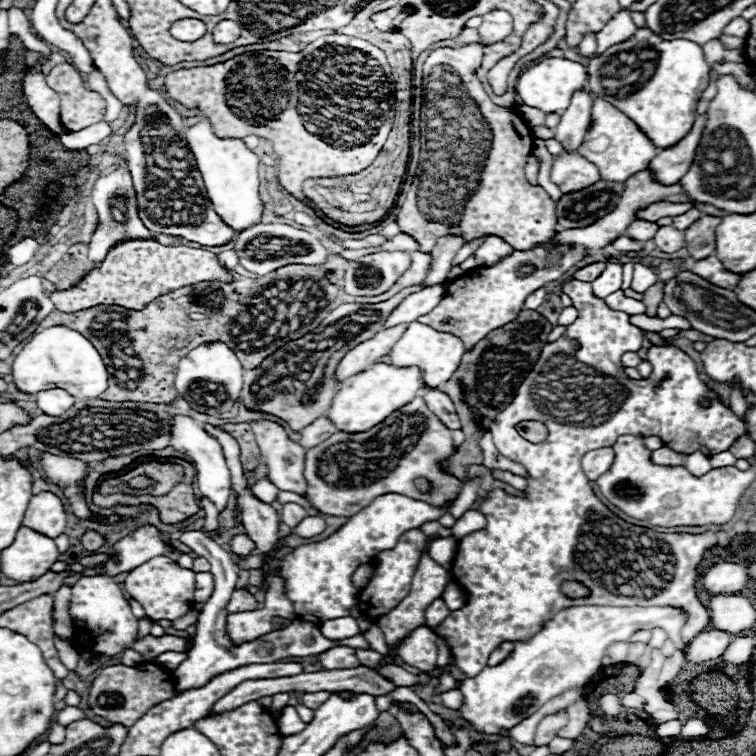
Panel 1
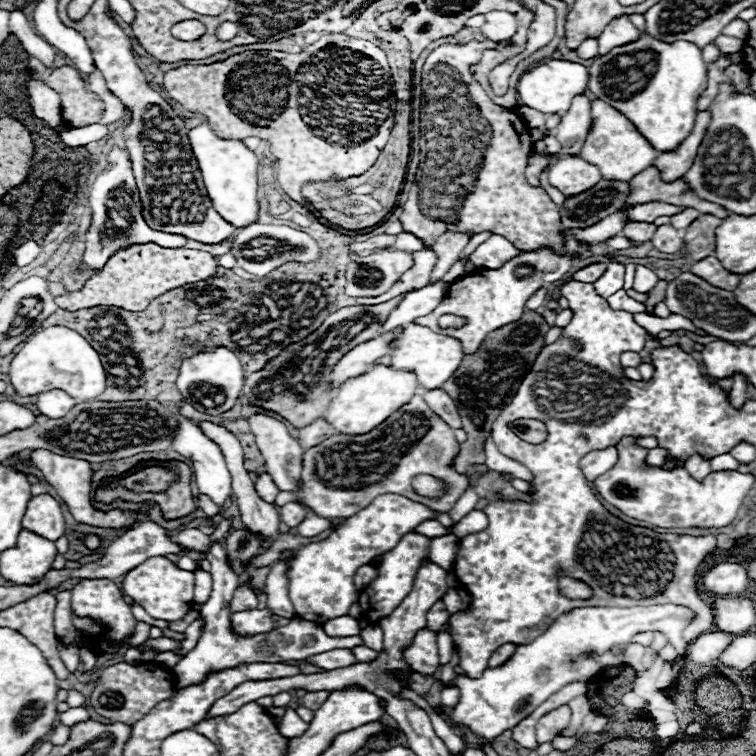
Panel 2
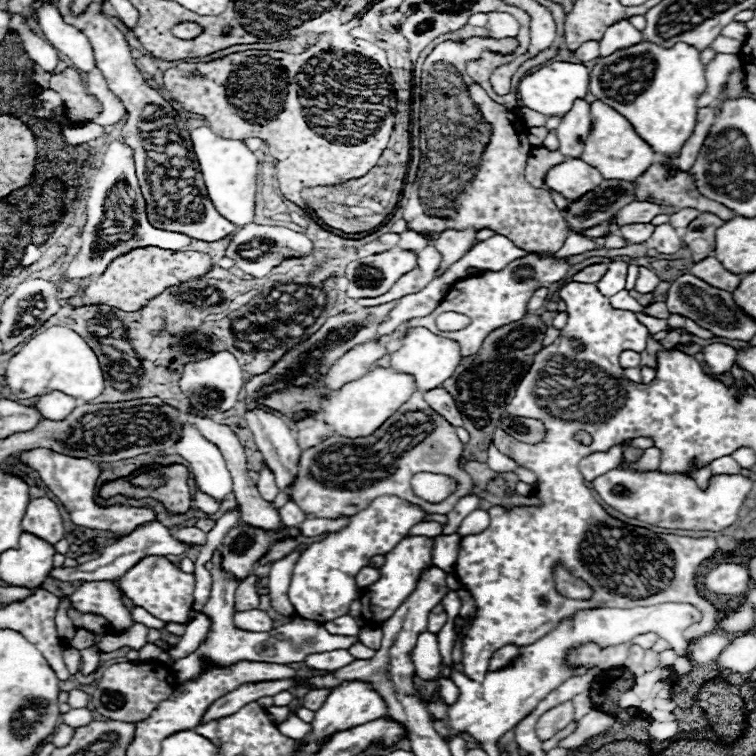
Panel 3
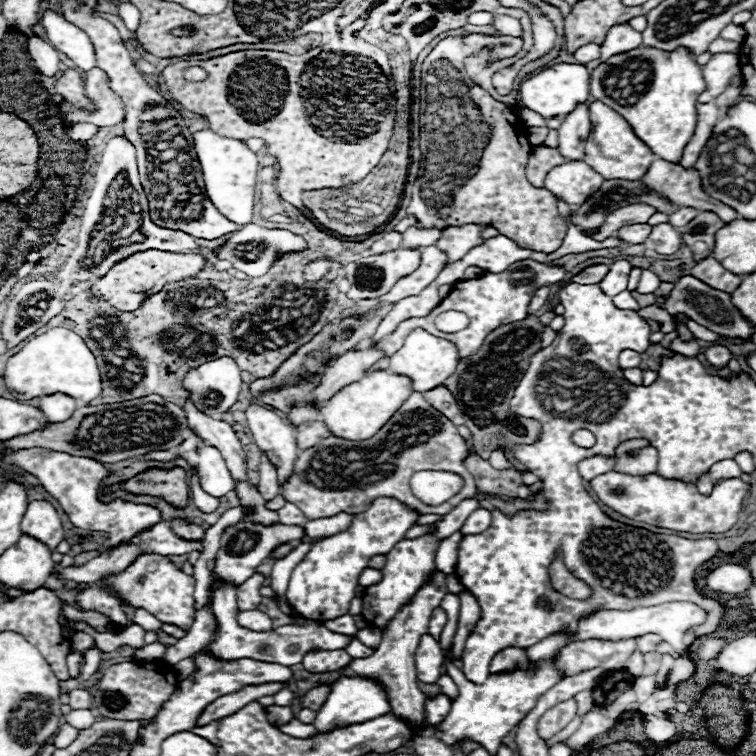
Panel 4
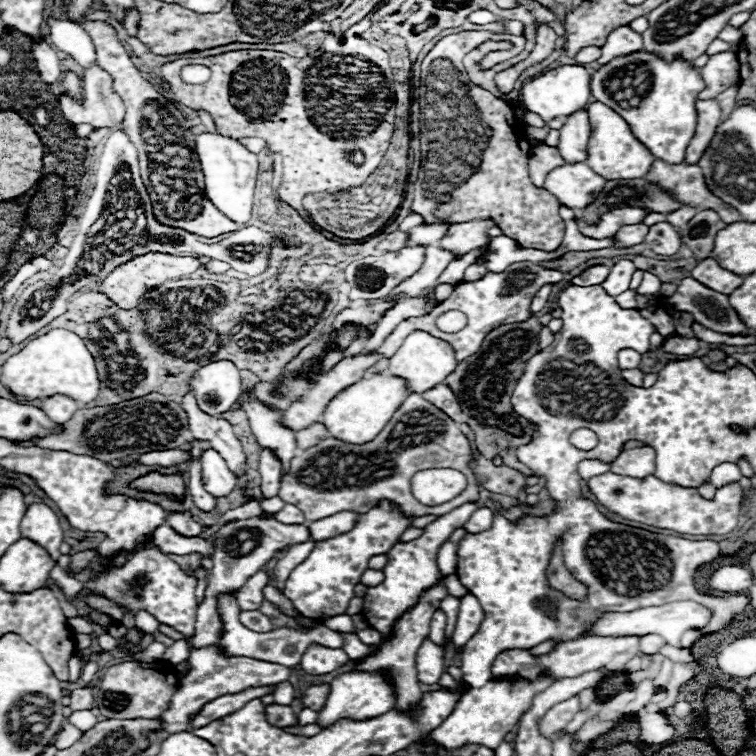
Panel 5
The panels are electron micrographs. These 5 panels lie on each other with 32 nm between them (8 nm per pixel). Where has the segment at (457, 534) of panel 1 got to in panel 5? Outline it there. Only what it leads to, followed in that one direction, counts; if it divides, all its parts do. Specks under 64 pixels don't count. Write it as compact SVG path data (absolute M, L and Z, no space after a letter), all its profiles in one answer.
M478 508L470 518L468 522L464 524L466 532L470 534L476 534L476 532L484 532L492 526L492 518L494 518L494 512L490 508Z

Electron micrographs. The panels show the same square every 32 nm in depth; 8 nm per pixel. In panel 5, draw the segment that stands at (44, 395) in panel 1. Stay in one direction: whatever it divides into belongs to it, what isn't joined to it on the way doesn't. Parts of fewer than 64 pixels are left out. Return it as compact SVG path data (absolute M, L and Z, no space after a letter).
M54 394L50 398L42 398L40 408L44 410L44 414L56 422L56 424L64 424L66 420L70 420L74 416L74 412L78 410L76 402L72 398L66 398L62 394Z

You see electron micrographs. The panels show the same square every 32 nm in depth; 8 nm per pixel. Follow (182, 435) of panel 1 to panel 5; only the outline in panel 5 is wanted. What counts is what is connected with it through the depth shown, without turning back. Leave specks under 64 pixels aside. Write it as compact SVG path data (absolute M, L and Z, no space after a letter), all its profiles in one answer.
M208 448L202 454L200 462L202 462L202 484L208 494L212 494L214 498L222 498L228 492L236 490L238 478L228 470L224 458L216 450Z

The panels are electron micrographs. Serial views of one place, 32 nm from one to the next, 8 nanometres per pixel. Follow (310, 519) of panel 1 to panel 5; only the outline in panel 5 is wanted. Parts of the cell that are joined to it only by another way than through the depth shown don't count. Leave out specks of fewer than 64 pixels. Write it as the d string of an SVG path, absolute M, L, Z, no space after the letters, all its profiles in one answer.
M340 512L340 514L334 514L330 518L322 518L318 522L310 522L308 524L310 538L314 538L314 540L326 540L326 538L344 534L344 532L352 530L356 518L358 518L356 512Z

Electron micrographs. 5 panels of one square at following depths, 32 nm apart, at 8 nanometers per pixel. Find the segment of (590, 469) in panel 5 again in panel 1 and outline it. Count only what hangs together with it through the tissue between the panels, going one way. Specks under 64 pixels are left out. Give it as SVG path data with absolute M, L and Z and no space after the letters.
M598 448L598 450L584 454L582 470L588 476L588 480L596 480L598 476L602 476L612 466L612 460L614 460L612 448Z

